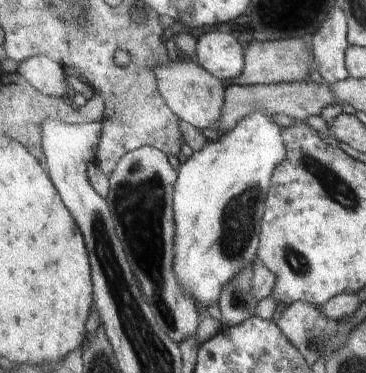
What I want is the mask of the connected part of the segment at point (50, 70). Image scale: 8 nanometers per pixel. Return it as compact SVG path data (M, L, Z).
M46 55L17 63L16 72L51 97L66 96L70 87L64 76L64 66Z

